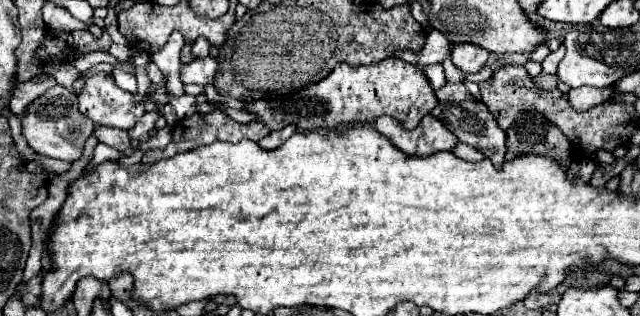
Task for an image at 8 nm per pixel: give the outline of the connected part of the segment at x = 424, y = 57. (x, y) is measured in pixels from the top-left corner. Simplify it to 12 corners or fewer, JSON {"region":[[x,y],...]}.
{"region":[[438,31],[426,35],[416,51],[396,51],[394,57],[426,67],[450,55],[448,39]]}

